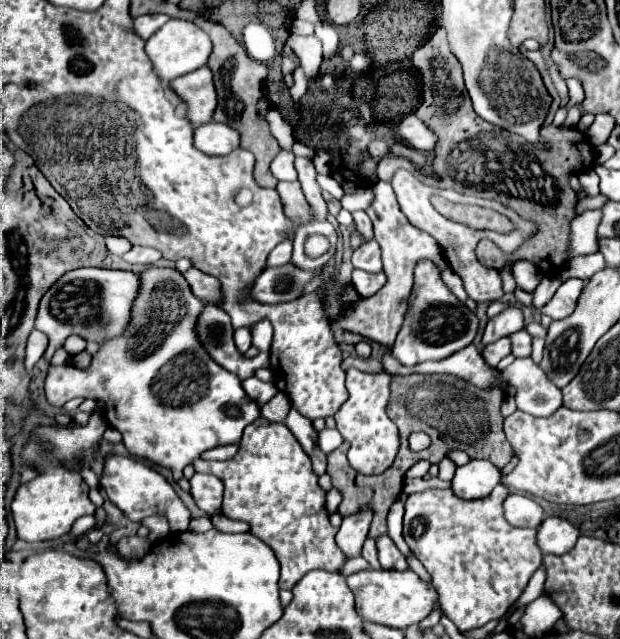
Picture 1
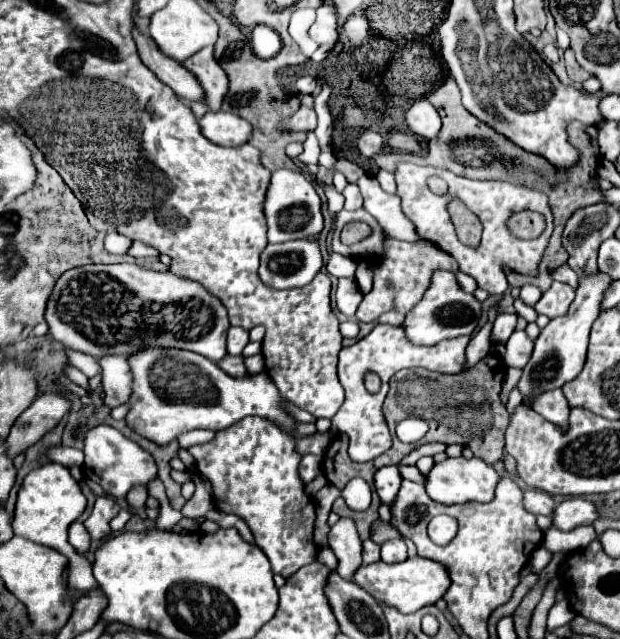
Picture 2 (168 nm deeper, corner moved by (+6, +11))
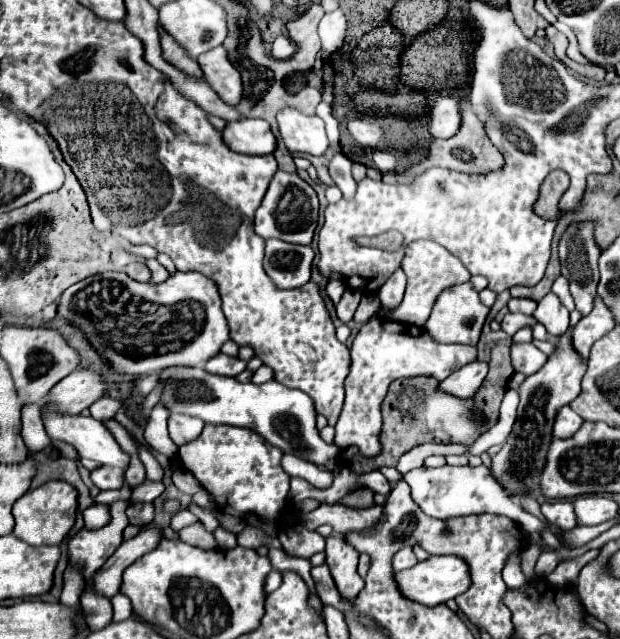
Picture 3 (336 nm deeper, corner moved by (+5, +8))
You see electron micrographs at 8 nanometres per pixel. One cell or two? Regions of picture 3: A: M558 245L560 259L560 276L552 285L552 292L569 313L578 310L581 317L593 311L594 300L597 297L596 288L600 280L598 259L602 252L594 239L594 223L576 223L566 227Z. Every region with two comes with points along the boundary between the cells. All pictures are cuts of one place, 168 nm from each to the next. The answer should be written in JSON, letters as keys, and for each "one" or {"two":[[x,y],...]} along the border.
{"A":{"two":[[560,275],[568,282],[568,289],[576,308]]}}

